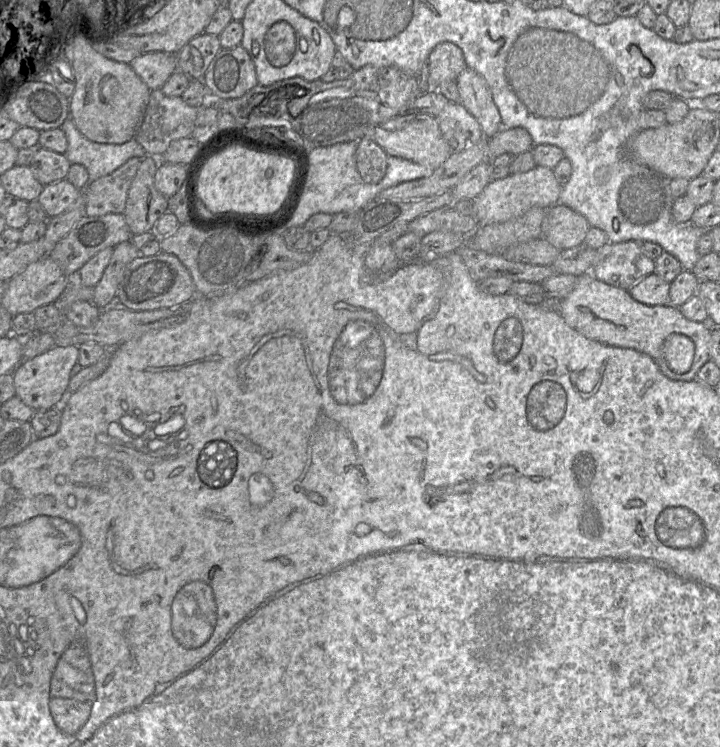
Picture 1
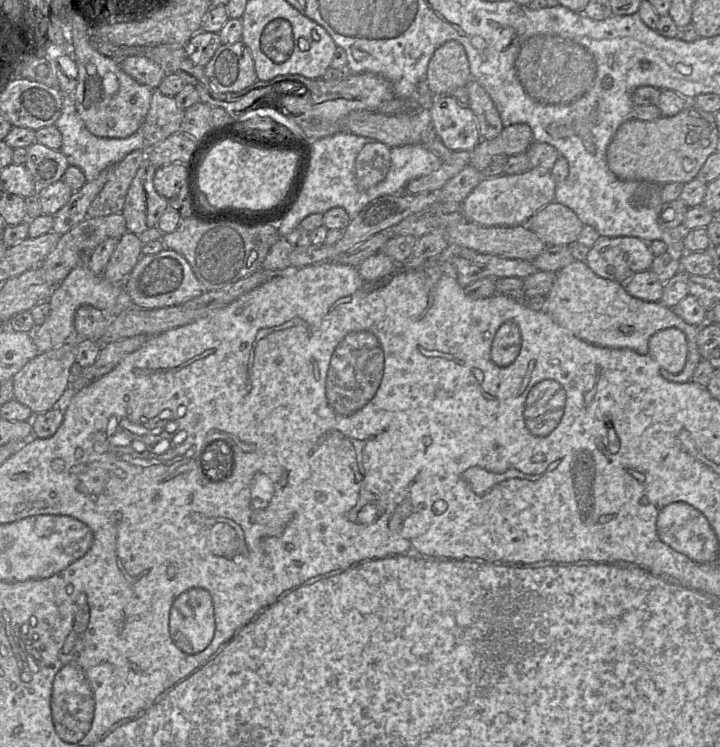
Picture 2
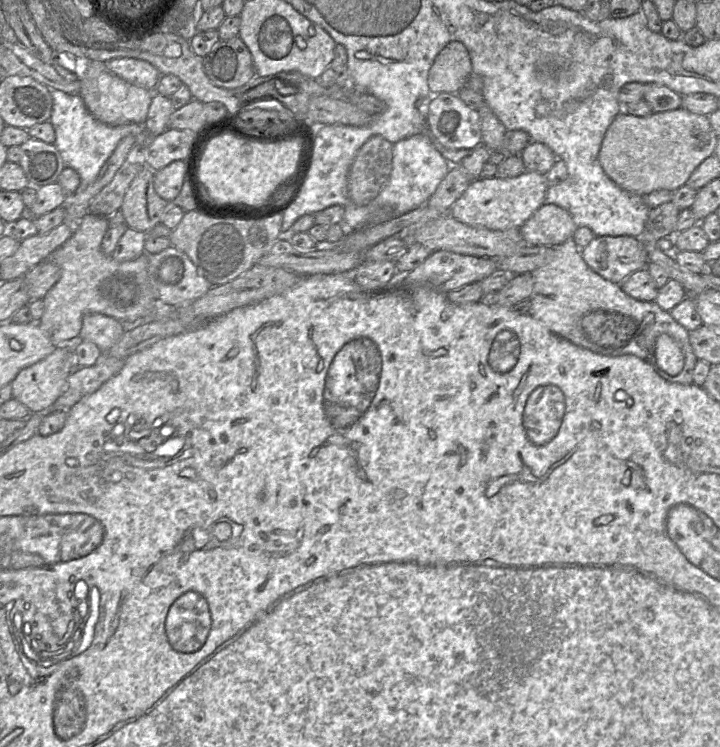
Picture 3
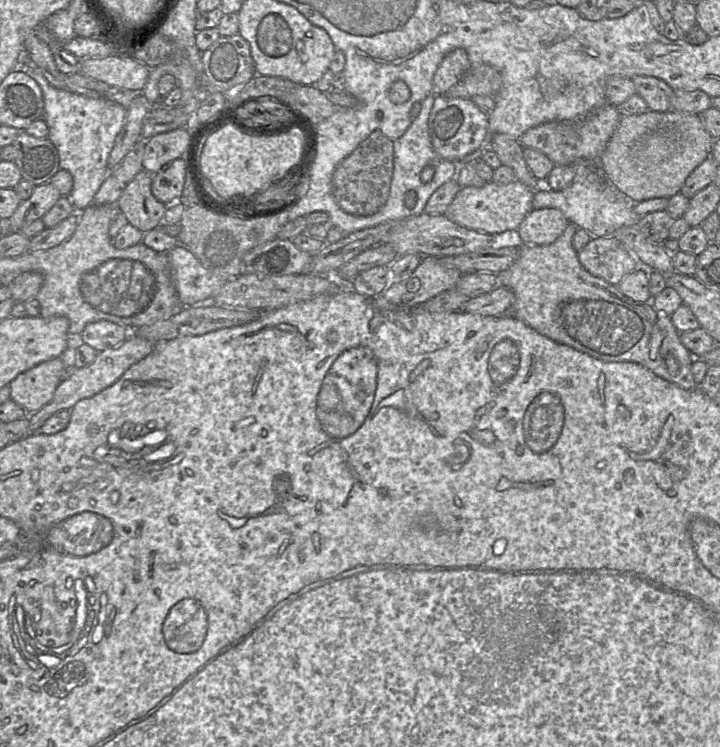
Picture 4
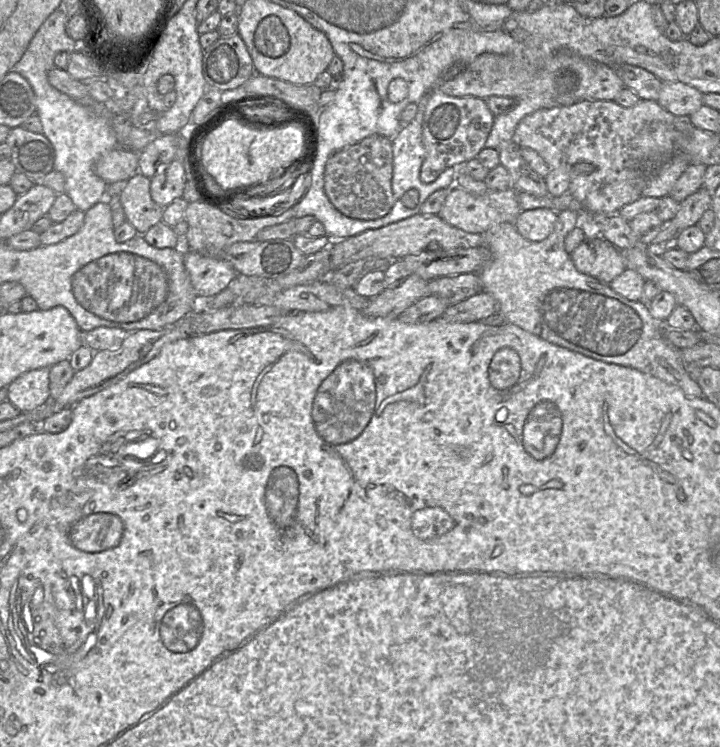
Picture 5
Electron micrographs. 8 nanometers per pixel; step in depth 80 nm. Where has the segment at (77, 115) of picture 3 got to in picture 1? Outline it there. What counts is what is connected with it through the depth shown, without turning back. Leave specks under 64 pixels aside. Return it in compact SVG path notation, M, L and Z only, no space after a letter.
M70 107L69 116L60 128L64 131L68 141L67 150L63 155L71 164L80 164L84 166L88 171L90 182L111 174L113 171L125 164L130 158L137 157L143 159L147 156L146 151L135 138L123 144L101 144L90 141L83 136L75 126L74 121L70 116Z

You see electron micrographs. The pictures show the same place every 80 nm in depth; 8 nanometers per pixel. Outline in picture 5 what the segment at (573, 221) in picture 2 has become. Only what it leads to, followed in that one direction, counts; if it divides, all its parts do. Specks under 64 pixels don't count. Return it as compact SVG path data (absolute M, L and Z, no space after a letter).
M550 208L522 210L514 221L517 231L530 241L542 241L554 230L557 212Z

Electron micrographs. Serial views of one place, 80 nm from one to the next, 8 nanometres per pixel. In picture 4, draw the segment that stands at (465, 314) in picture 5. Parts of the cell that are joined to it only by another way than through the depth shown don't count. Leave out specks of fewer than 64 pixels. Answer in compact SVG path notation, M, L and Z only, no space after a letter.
M496 287L488 293L469 298L459 310L482 316L501 315L510 311L513 302L514 294L510 289Z

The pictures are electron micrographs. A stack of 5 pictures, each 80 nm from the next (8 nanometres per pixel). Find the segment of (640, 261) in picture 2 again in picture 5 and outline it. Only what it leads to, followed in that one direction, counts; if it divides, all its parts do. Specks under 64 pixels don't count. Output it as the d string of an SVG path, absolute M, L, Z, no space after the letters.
M598 234L588 235L570 257L577 270L608 285L626 269L620 249Z

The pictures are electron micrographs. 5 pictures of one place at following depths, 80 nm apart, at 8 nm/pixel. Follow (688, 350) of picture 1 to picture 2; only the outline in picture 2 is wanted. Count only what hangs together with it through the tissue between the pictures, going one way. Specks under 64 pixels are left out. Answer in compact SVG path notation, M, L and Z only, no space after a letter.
M677 328L658 331L649 339L648 354L661 368L678 374L684 369L687 361L687 337Z

